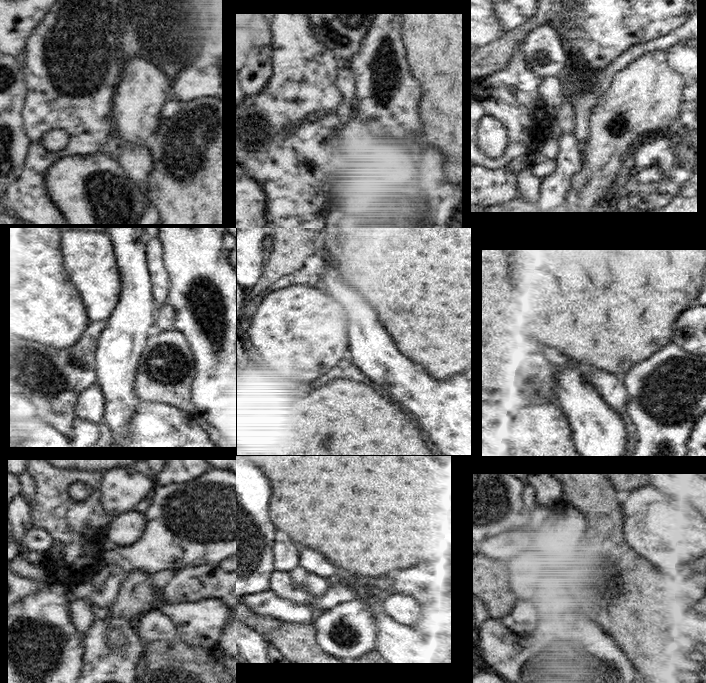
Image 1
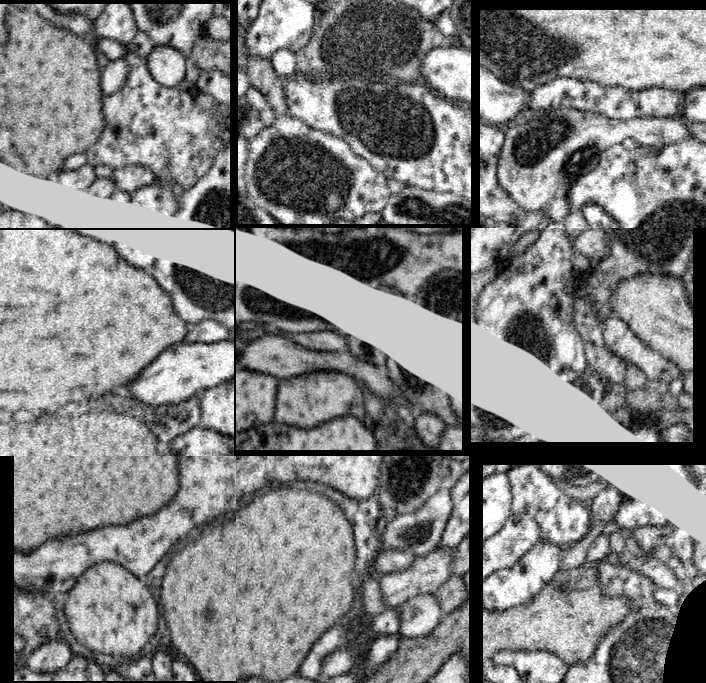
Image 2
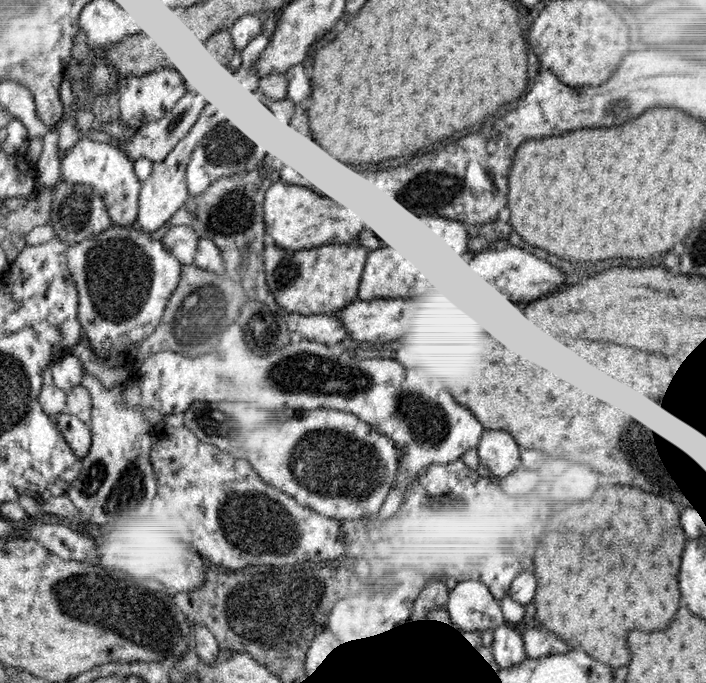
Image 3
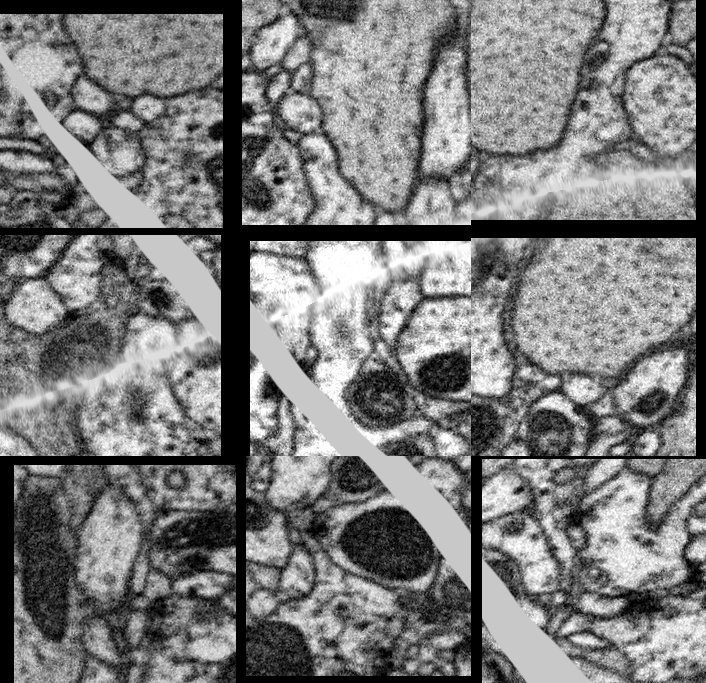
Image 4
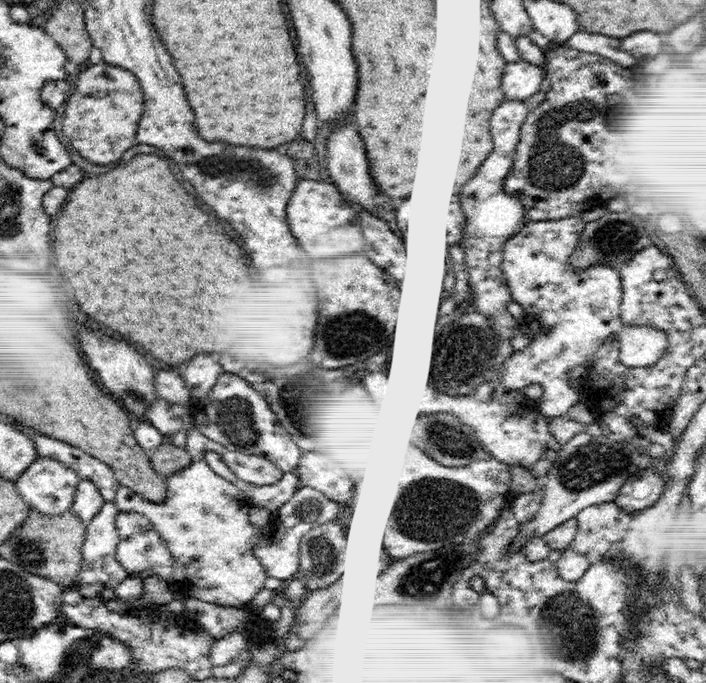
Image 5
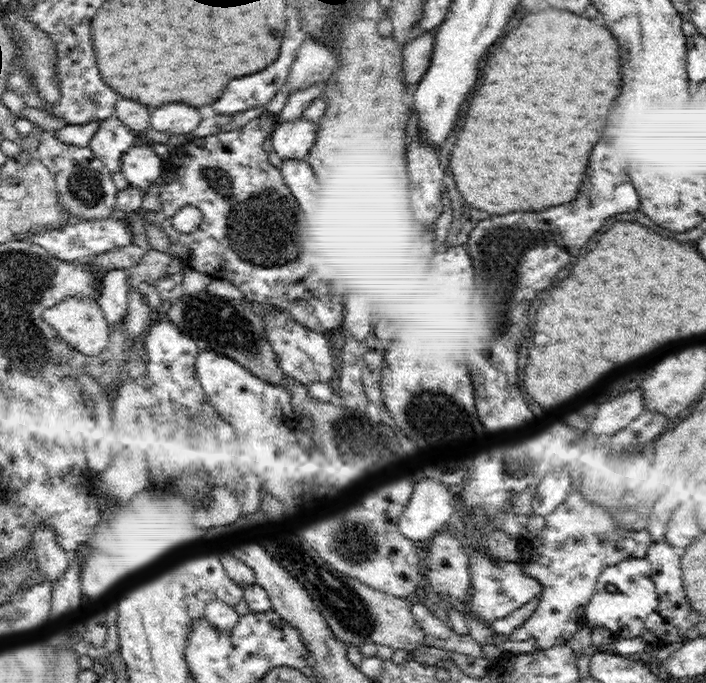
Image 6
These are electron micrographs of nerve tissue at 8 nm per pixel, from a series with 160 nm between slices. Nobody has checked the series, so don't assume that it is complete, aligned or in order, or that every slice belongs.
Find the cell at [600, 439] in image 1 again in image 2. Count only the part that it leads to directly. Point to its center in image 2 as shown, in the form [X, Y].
[183, 368]

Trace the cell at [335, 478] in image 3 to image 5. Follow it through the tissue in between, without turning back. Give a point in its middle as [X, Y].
[571, 312]

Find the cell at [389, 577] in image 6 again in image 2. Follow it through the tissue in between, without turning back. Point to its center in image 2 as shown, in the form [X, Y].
[524, 319]

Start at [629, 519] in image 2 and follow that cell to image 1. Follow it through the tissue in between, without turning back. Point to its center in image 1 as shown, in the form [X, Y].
[492, 136]

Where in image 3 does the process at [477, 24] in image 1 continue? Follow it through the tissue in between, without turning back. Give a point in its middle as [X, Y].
[153, 142]

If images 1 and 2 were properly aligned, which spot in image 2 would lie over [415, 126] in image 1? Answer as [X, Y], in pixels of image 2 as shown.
[690, 82]

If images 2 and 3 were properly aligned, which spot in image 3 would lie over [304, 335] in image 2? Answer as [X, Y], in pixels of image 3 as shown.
[320, 344]

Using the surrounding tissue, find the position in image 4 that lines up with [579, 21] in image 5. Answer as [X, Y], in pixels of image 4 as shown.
[217, 70]

